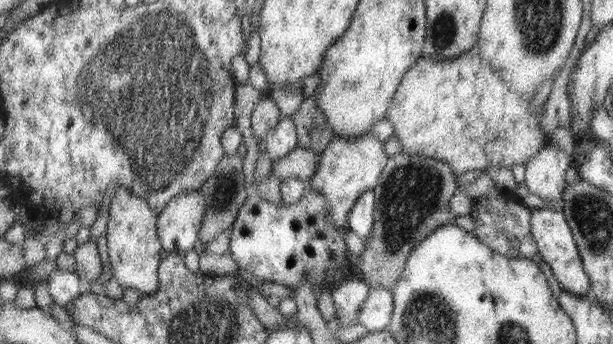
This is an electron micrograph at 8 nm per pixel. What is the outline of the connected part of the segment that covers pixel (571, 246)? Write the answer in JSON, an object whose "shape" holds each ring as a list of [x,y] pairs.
{"shape":[[[534,208],[532,210],[532,233],[544,261],[551,265],[561,287],[581,297],[590,295],[590,274],[585,270],[580,248],[574,237],[573,228],[570,227],[569,220],[566,219],[565,212],[553,211],[552,208]]]}

